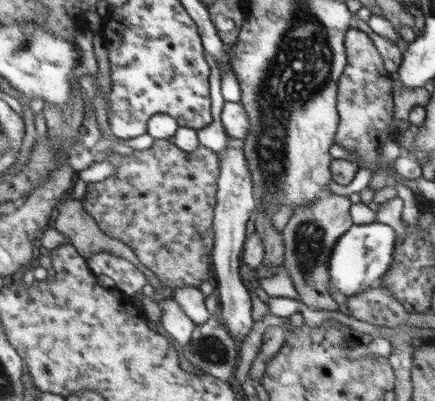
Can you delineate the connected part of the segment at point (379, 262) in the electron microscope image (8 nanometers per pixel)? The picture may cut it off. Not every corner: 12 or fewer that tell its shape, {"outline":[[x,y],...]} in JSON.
{"outline":[[357,225],[329,260],[330,289],[347,297],[394,263],[396,232]]}

